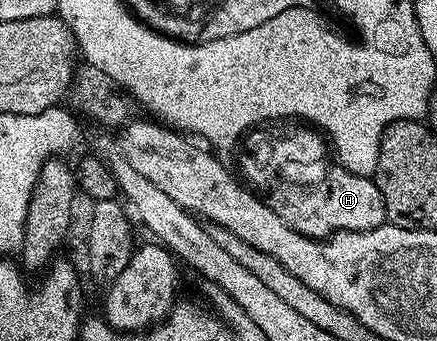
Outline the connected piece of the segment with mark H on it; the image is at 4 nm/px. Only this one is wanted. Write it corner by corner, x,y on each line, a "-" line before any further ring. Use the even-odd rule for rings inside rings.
335,169
328,173
309,190
301,190
299,187
282,187
282,190
274,192
264,201
273,209
276,217
280,217
284,225
288,225
288,229
296,229
296,233
307,235
310,239
329,239
338,231
371,231
387,222
384,197
380,197
380,189
374,184
373,178
357,175
345,169

